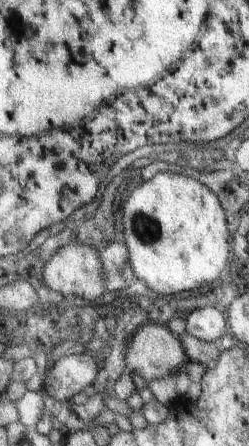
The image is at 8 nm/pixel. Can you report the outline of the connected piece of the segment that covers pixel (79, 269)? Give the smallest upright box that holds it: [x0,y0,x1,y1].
[40,243,104,300]

